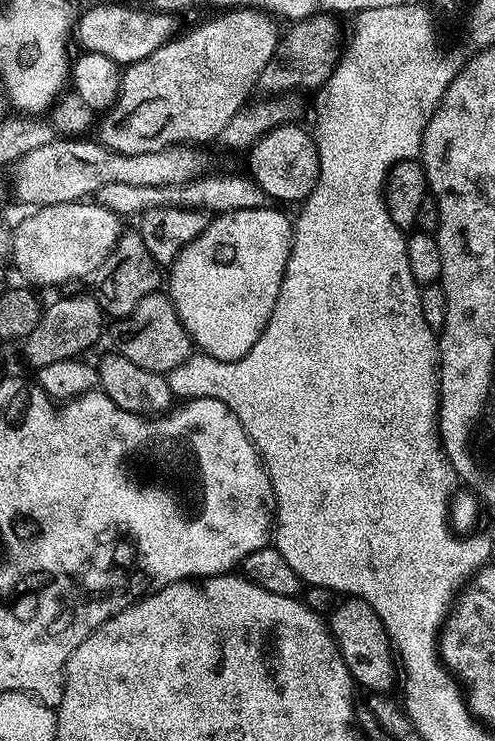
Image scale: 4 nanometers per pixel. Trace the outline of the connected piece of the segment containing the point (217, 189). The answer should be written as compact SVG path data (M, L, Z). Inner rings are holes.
M216 172L213 176L197 175L182 184L167 184L166 186L126 186L126 182L114 182L114 186L102 186L95 194L95 203L106 210L115 212L122 218L127 216L143 217L146 212L157 210L191 210L193 213L212 212L223 214L244 209L258 209L269 205L270 198L256 181L247 175Z

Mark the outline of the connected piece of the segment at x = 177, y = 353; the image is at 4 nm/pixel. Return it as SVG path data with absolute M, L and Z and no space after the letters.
M157 290L146 298L142 298L142 302L134 308L132 313L123 317L117 324L120 325L116 328L115 351L119 355L130 358L130 362L134 362L134 366L142 366L142 370L167 374L178 366L182 366L194 354L192 336L184 328L183 320L180 319L180 315L176 312L175 306L172 305L171 299L163 291Z

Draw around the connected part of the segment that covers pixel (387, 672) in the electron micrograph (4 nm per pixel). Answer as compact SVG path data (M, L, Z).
M357 596L347 598L333 607L326 623L331 631L346 666L350 670L353 681L364 688L370 688L376 694L384 694L392 683L398 680L398 660L392 651L392 644L388 641L386 630L382 626L382 618L374 614L374 610L364 600Z

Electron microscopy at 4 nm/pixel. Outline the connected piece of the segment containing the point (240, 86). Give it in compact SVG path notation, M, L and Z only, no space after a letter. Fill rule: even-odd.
M234 8L213 16L216 16L213 20L205 19L202 22L202 30L194 26L194 34L186 30L186 38L180 37L180 42L167 40L158 50L154 50L154 54L123 69L118 98L101 119L104 121L100 124L99 143L122 156L154 154L180 146L180 138L184 138L184 134L178 130L166 130L166 124L170 122L166 108L162 108L164 118L158 118L156 114L156 110L160 110L156 108L158 90L164 86L164 82L158 82L160 78L188 78L190 86L204 84L208 78L210 82L212 78L220 78L218 82L226 86L226 100L222 96L226 110L222 110L222 116L218 116L216 129L219 131L249 103L248 95L258 88L262 70L266 70L280 44L282 28L272 21L275 19L267 11L259 8Z

